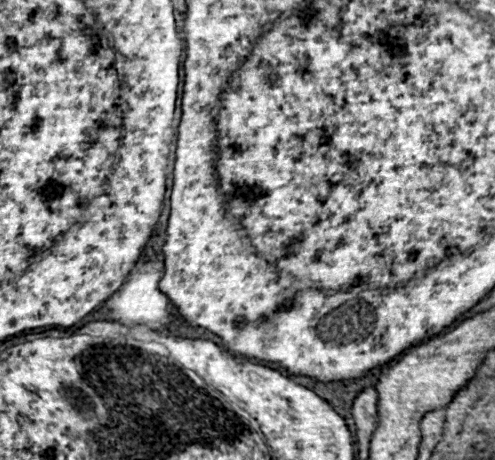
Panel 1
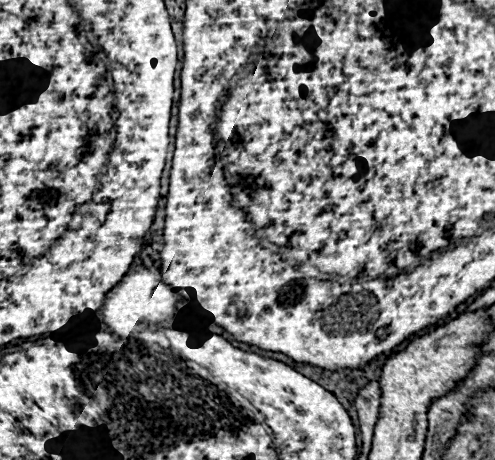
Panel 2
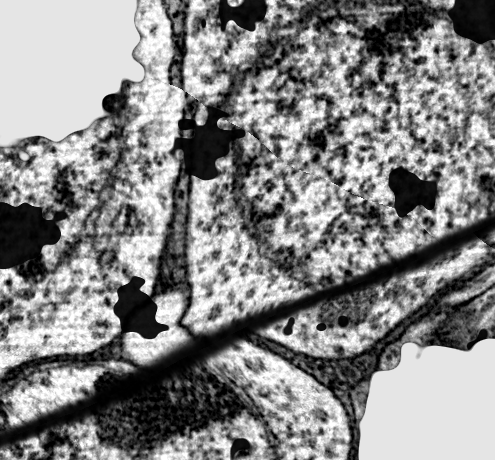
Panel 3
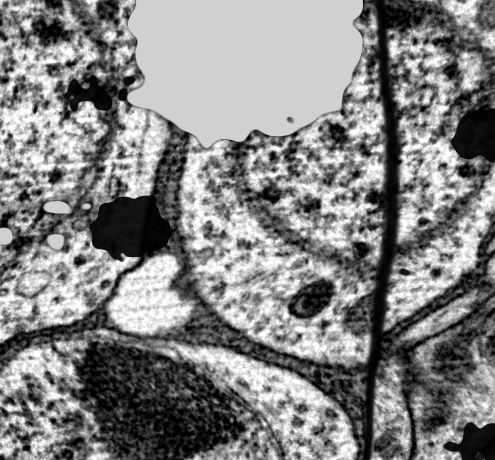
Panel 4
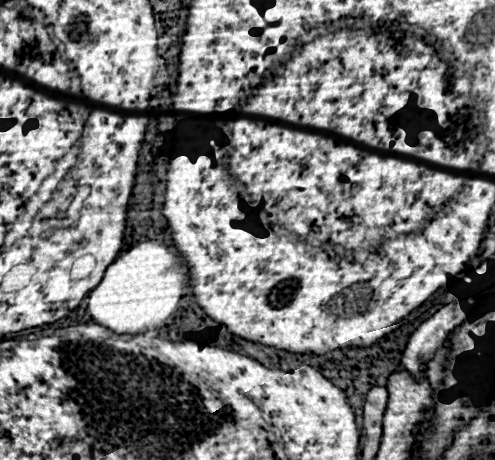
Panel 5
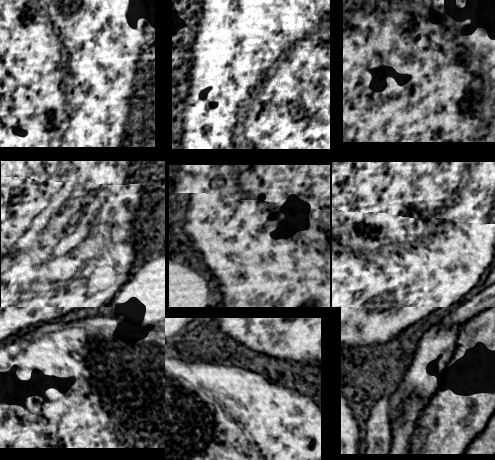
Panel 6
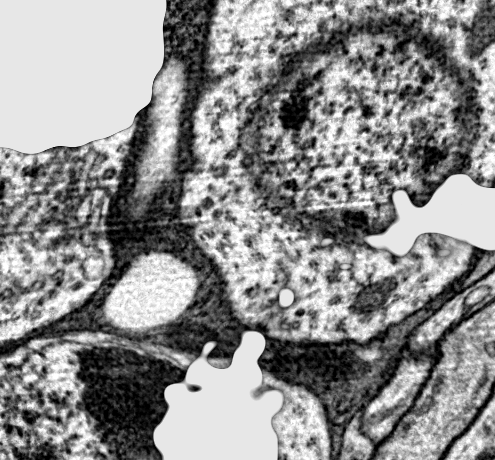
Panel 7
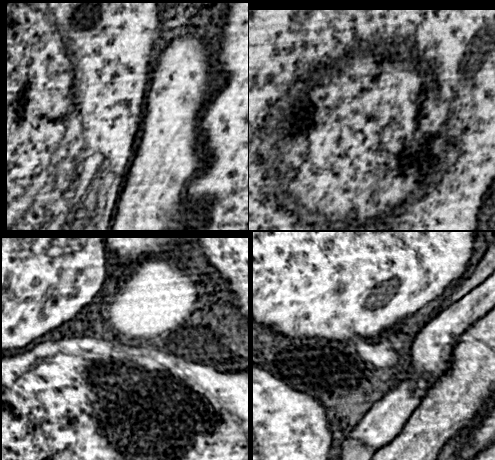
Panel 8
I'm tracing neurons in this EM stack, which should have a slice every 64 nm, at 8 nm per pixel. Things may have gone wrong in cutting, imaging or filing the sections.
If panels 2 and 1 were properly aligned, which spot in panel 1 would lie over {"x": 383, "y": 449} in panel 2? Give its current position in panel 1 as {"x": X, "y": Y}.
{"x": 379, "y": 457}

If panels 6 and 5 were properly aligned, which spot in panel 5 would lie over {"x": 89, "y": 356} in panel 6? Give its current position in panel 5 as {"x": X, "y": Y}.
{"x": 71, "y": 366}

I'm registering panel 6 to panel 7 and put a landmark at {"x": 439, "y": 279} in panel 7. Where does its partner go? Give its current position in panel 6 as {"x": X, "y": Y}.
{"x": 450, "y": 287}

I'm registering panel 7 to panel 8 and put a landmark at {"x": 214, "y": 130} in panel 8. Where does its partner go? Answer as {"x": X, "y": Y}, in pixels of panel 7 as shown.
{"x": 207, "y": 128}

